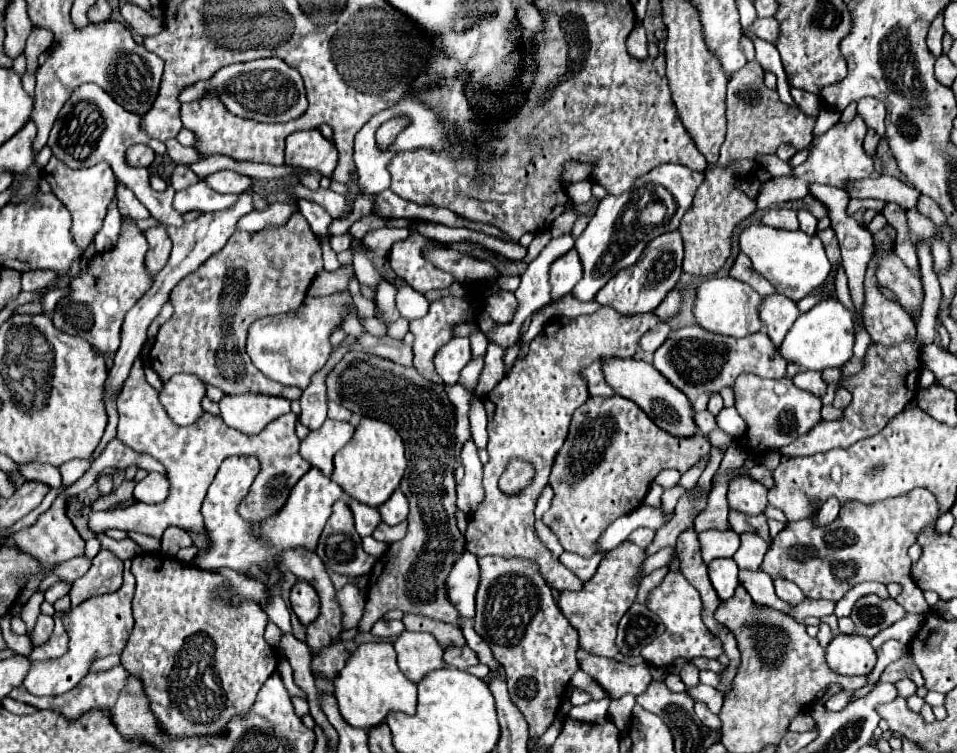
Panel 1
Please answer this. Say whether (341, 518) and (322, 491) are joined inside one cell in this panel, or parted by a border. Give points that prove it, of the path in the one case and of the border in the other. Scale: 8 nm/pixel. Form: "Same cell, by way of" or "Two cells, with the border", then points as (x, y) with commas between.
Two cells, with the border (315, 550), (318, 539), (332, 514), (332, 505), (338, 499), (345, 497)

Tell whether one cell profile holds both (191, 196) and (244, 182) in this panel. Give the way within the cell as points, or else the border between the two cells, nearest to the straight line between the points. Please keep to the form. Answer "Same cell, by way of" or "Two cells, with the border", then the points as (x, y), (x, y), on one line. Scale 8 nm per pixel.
Two cells, with the border (201, 180), (206, 185), (208, 185), (209, 188), (216, 190), (218, 193), (241, 194)

